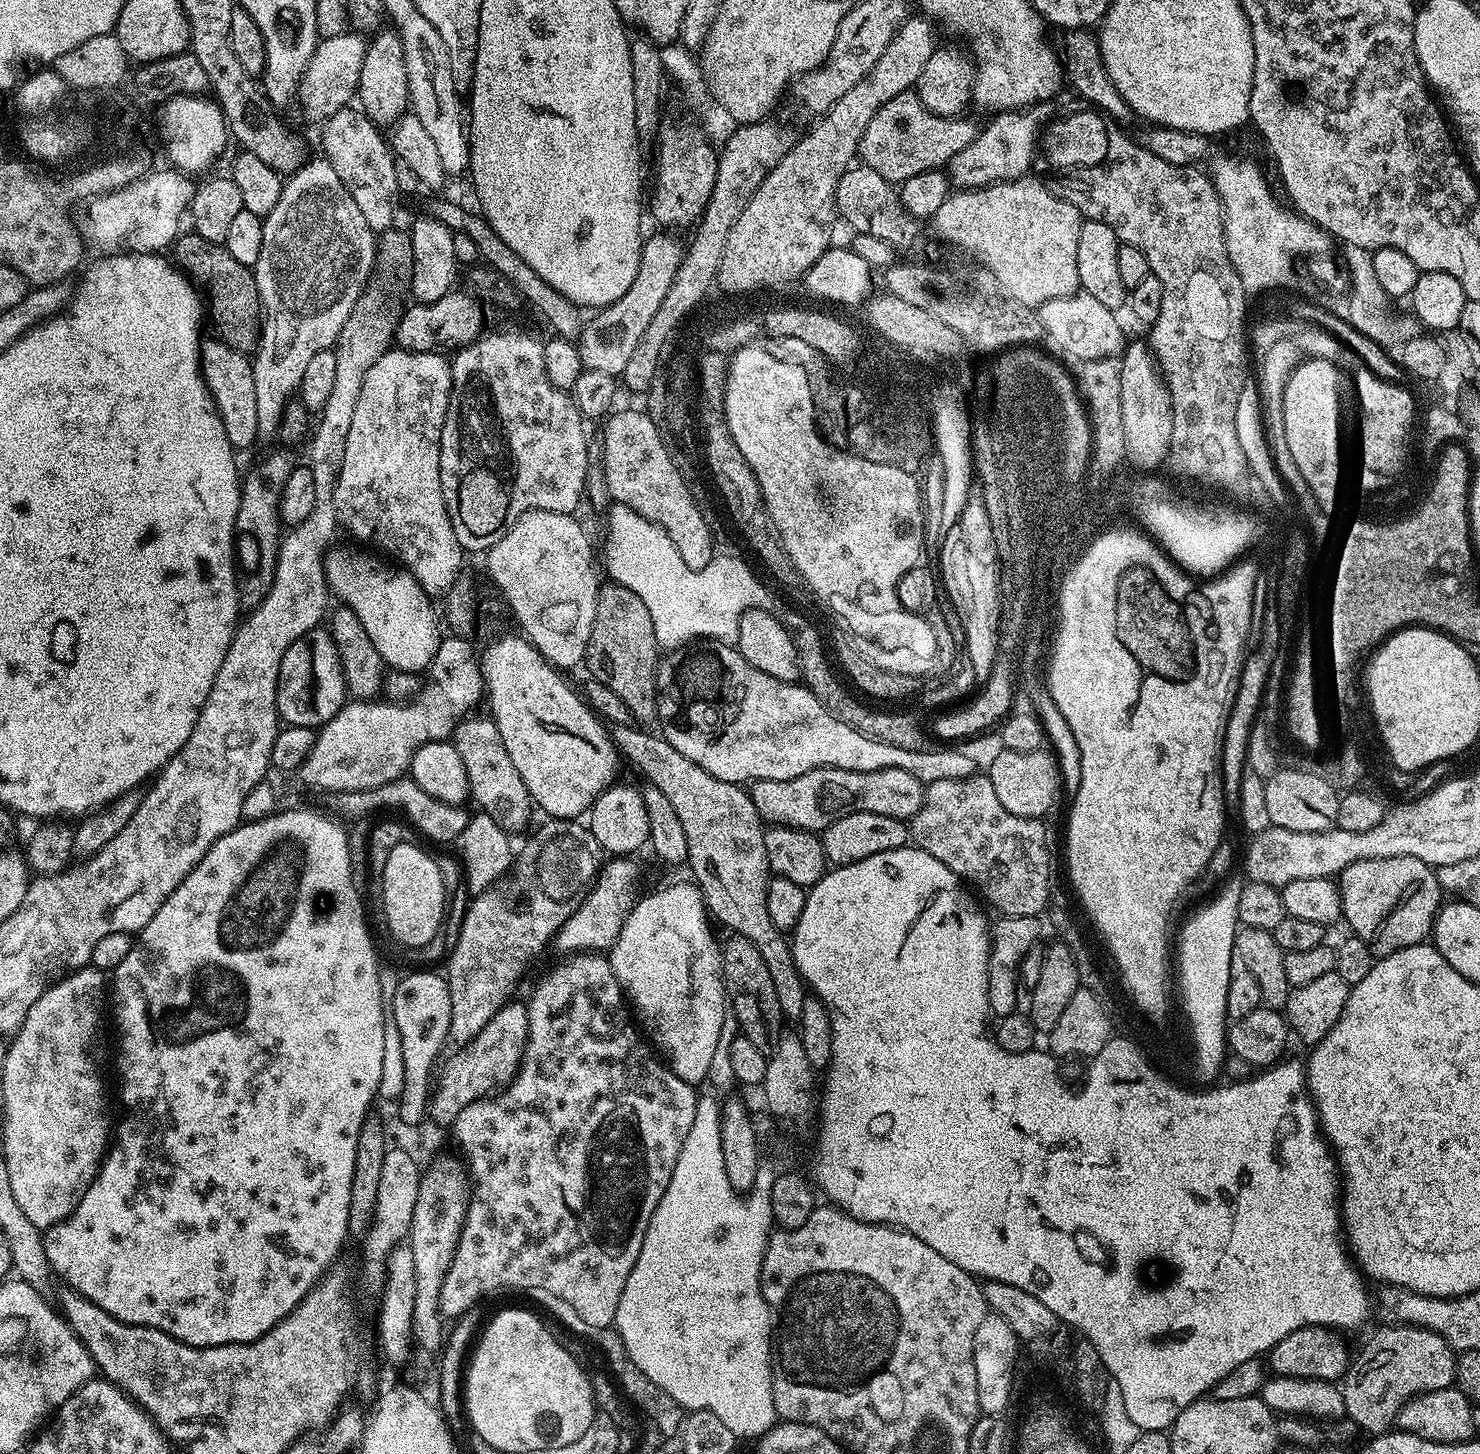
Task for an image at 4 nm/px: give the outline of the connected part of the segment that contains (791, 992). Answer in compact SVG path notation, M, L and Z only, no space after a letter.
M613 724L610 735L612 743L616 745L623 759L627 763L629 760L648 779L647 783L651 787L662 790L670 806L674 806L674 811L682 822L682 831L686 834L688 847L686 864L687 867L692 867L691 879L700 889L700 894L704 897L704 907L710 913L711 919L717 925L725 924L729 928L727 930L729 933L746 938L746 942L754 942L758 954L762 954L762 959L766 961L766 970L770 970L770 978L774 982L774 994L778 994L781 1017L785 1021L799 1021L802 1014L802 1002L806 999L806 985L801 980L800 972L797 971L795 964L792 963L792 950L785 933L776 928L774 922L770 922L770 914L766 911L766 890L770 879L764 841L766 828L751 795L741 785L722 782L722 778L714 778L714 774L706 774L702 766L678 754L678 750L674 750L674 746L670 746L670 742L666 742L663 735L651 736L648 730L641 730L632 724Z

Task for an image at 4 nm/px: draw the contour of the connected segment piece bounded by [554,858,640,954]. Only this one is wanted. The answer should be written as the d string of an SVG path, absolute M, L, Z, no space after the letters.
M612 858L601 867L599 876L588 897L570 914L570 918L556 931L554 948L564 952L560 954L575 954L578 952L595 952L611 949L622 930L628 911L634 903L632 891L640 880L640 868L632 858Z

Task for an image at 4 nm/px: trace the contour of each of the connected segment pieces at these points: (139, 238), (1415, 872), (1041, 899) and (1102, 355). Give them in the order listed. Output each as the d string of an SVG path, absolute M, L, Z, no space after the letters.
M175 170L141 174L126 186L105 196L87 201L84 212L82 239L96 254L131 254L134 252L159 253L177 239L181 231L178 218L192 202L194 184L185 173Z
M1409 856L1358 860L1338 873L1338 887L1343 923L1352 927L1351 935L1370 946L1376 958L1425 943L1442 907L1436 868Z
M973 774L967 776L964 780L939 780L925 787L922 806L918 810L918 814L914 814L910 821L910 840L915 847L926 850L926 854L938 858L938 862L942 862L942 866L946 866L955 876L960 877L965 885L971 886L973 889L976 887L997 908L997 913L1005 916L1039 917L1050 904L1050 900L1048 900L1048 848L1044 845L1044 828L1042 825L1043 823L1040 820L1018 818L1014 814L1010 814L1006 810L1006 806L1002 806L1002 802L998 802L998 794L994 794L994 786L988 780L987 775Z
M1083 290L1076 291L1073 296L1054 298L1050 302L1039 305L1038 313L1047 339L1049 341L1052 339L1062 351L1069 352L1069 357L1077 360L1104 360L1107 358L1116 358L1123 353L1126 347L1124 332L1120 329L1119 322L1116 321L1117 313L1111 308L1102 306L1102 302L1090 298L1090 294L1086 294Z

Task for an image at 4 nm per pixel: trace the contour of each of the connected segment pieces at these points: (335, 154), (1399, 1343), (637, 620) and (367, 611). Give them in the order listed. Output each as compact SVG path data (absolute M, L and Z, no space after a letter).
M349 106L338 110L323 121L324 152L323 155L338 170L338 178L350 190L350 198L362 210L366 217L366 226L377 234L387 232L393 227L392 219L396 216L396 162L389 141L379 127L373 124L363 111Z
M1384 1324L1368 1340L1360 1357L1349 1363L1342 1377L1344 1411L1367 1434L1383 1434L1396 1423L1398 1410L1421 1392L1456 1384L1457 1353L1434 1330L1409 1324Z
M601 583L588 643L587 675L602 682L602 686L610 686L610 690L626 702L633 721L640 726L648 726L656 720L656 652L658 645L650 610L646 610L642 600L626 586Z
M329 547L323 557L324 573L331 595L335 599L337 596L340 599L337 601L343 607L354 610L354 614L362 618L362 626L366 634L370 634L370 642L374 642L378 654L389 669L423 673L434 658L442 639L442 620L437 605L436 608L432 605L435 604L433 597L426 595L410 573L399 566L393 566L387 559L359 547L336 547Z

